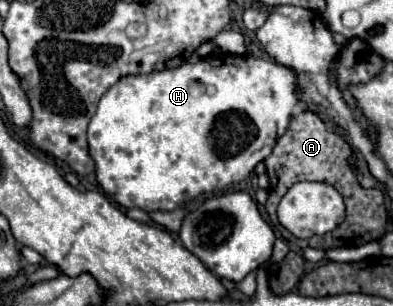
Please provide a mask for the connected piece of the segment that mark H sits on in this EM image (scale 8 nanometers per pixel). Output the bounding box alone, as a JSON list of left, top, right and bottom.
[87,53,299,213]

